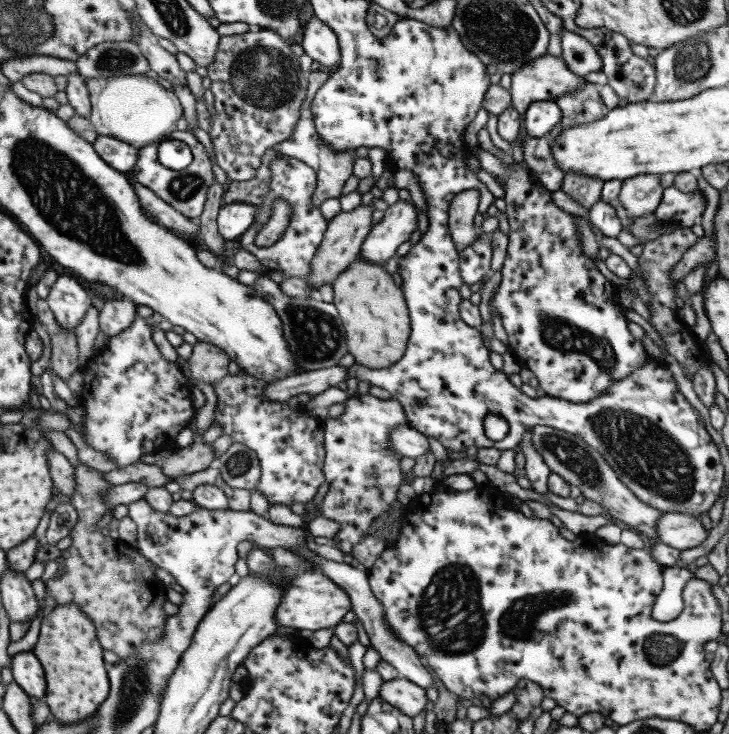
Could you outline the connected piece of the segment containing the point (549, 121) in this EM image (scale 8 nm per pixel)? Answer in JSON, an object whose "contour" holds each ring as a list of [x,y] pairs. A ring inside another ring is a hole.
{"contour":[[[554,101],[532,102],[524,113],[526,134],[534,138],[548,135],[560,120],[562,120],[562,111]]]}

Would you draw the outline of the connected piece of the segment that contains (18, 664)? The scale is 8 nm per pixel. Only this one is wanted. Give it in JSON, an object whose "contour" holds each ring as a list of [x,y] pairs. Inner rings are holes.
{"contour":[[[32,651],[18,652],[11,658],[11,672],[18,686],[30,697],[44,700],[46,675],[42,663]]]}

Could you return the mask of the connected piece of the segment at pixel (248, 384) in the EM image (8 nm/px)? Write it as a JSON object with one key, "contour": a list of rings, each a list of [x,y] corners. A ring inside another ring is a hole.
{"contour":[[[245,370],[228,374],[212,384],[218,404],[210,427],[222,426],[221,436],[230,436],[234,443],[244,444],[256,452],[261,476],[254,489],[264,493],[269,504],[291,504],[312,501],[325,482],[324,424],[320,417],[312,417],[304,406],[294,410],[290,404],[269,400],[265,396],[269,382],[253,378]]]}

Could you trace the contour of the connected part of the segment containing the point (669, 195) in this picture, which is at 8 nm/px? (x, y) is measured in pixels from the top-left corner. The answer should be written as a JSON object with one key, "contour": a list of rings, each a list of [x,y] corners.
{"contour":[[[671,185],[663,190],[658,207],[644,216],[629,217],[628,232],[640,238],[640,244],[652,242],[676,228],[691,227],[702,216],[708,200],[701,191],[682,192]]]}

